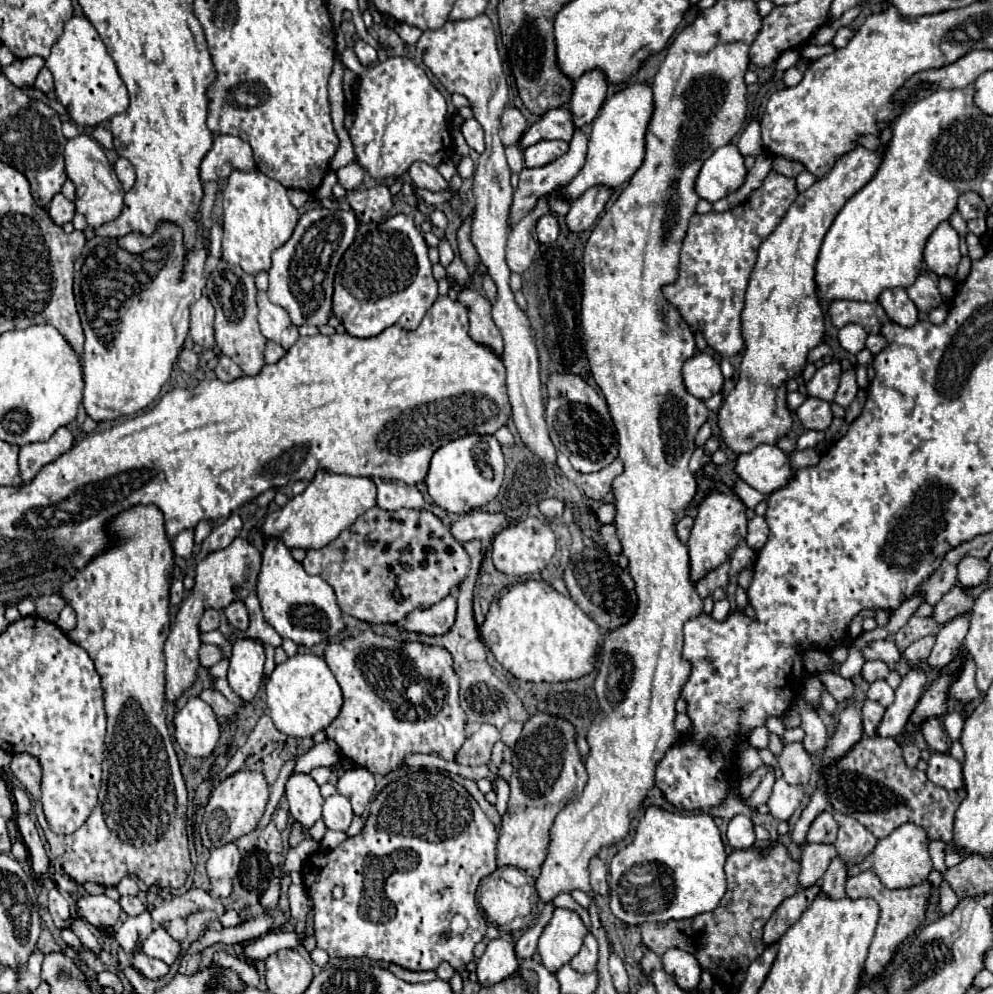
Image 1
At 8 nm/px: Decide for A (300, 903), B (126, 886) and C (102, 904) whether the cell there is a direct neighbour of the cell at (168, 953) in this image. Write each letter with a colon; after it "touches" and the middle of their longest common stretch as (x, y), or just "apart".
A: apart
B: apart
C: apart

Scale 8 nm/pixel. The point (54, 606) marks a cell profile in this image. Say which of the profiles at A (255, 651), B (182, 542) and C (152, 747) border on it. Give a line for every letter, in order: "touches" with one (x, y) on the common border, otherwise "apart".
A: apart
B: apart
C: touches (63, 597)

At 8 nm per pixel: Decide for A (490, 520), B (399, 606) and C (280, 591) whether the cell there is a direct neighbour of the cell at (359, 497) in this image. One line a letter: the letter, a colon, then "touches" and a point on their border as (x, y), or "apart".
A: apart
B: touches (342, 530)
C: touches (279, 538)

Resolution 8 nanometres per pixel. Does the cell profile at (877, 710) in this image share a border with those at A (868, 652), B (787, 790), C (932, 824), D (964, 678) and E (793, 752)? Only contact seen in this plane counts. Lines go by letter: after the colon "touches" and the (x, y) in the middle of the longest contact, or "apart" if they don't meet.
A: apart
B: apart
C: touches (870, 736)
D: apart
E: apart

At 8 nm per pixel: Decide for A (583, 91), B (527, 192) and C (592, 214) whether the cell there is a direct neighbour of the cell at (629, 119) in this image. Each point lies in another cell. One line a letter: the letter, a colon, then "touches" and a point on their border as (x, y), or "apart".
A: touches (597, 113)
B: touches (580, 168)
C: touches (590, 188)

